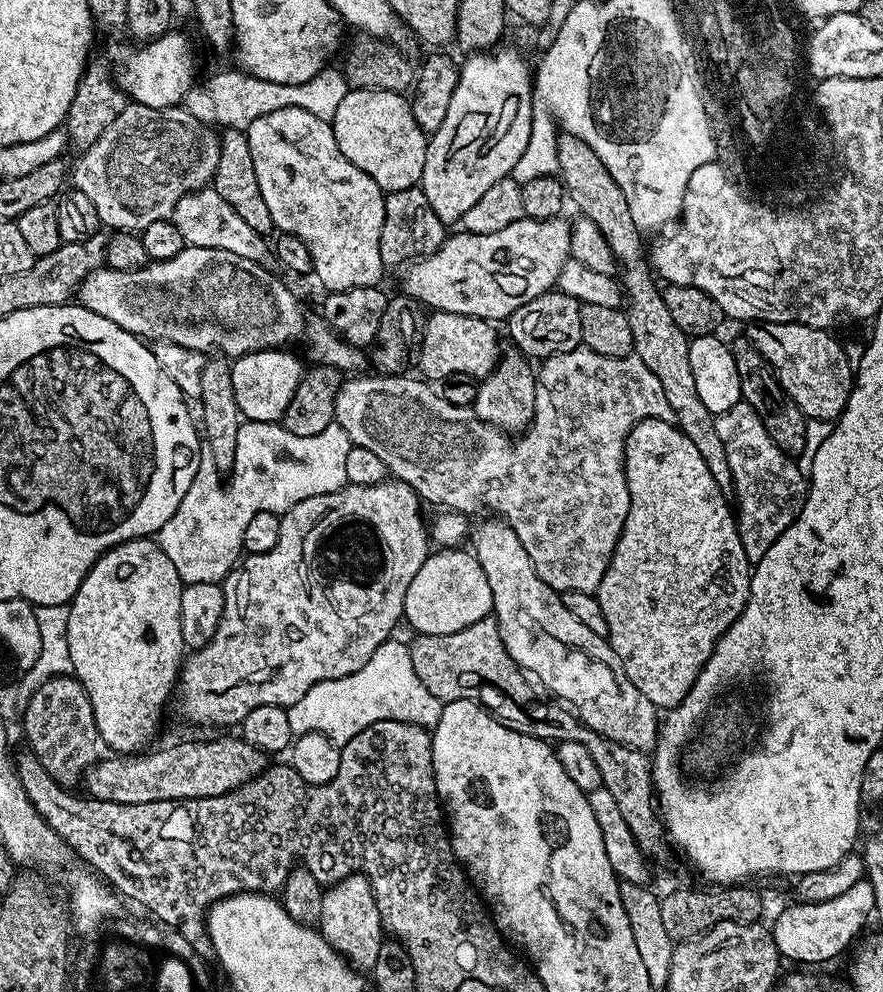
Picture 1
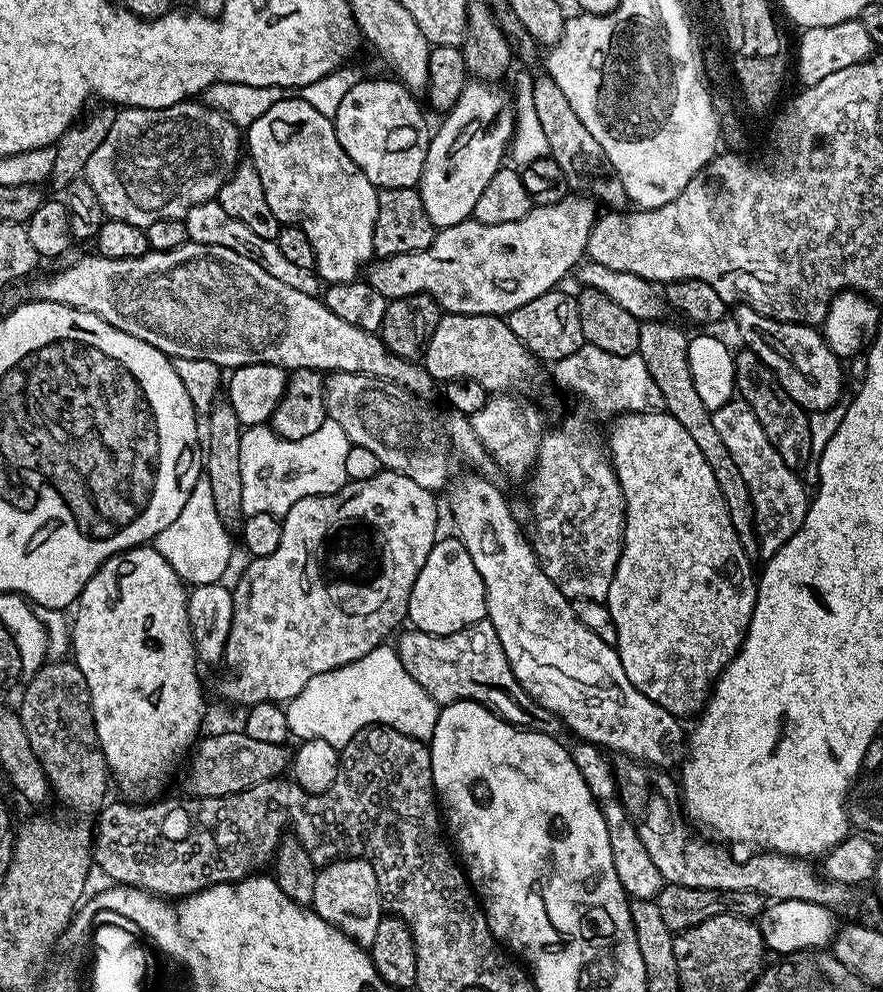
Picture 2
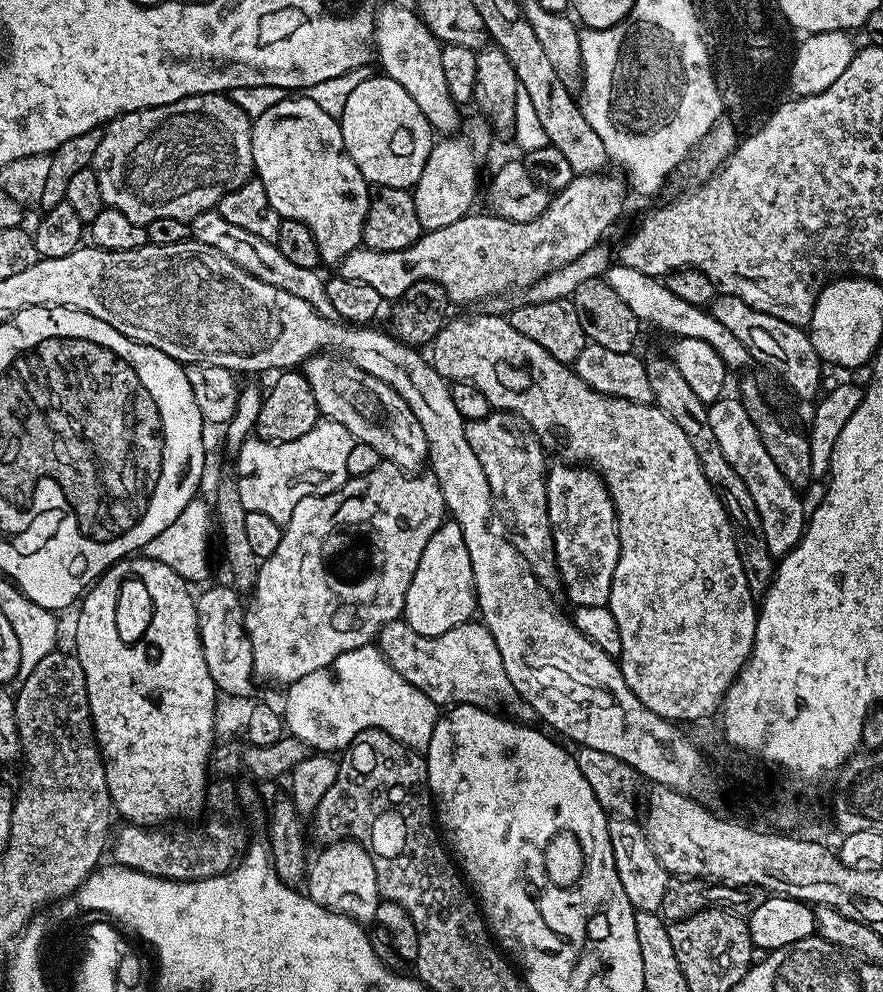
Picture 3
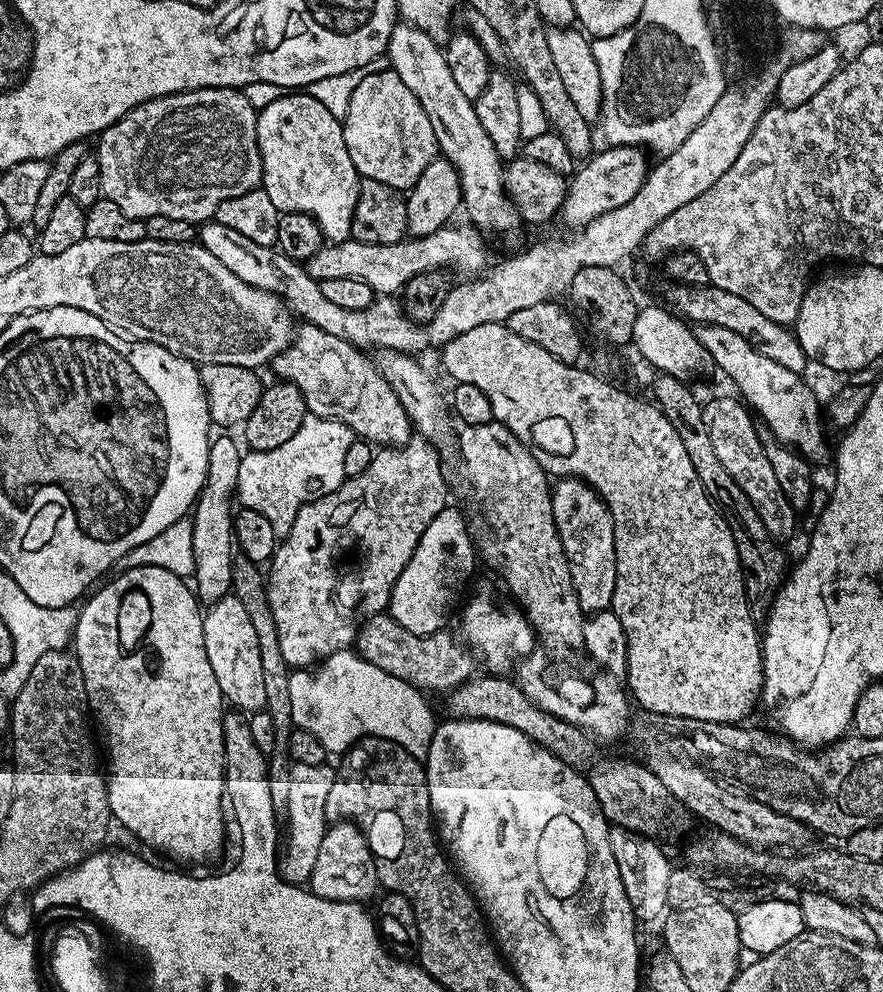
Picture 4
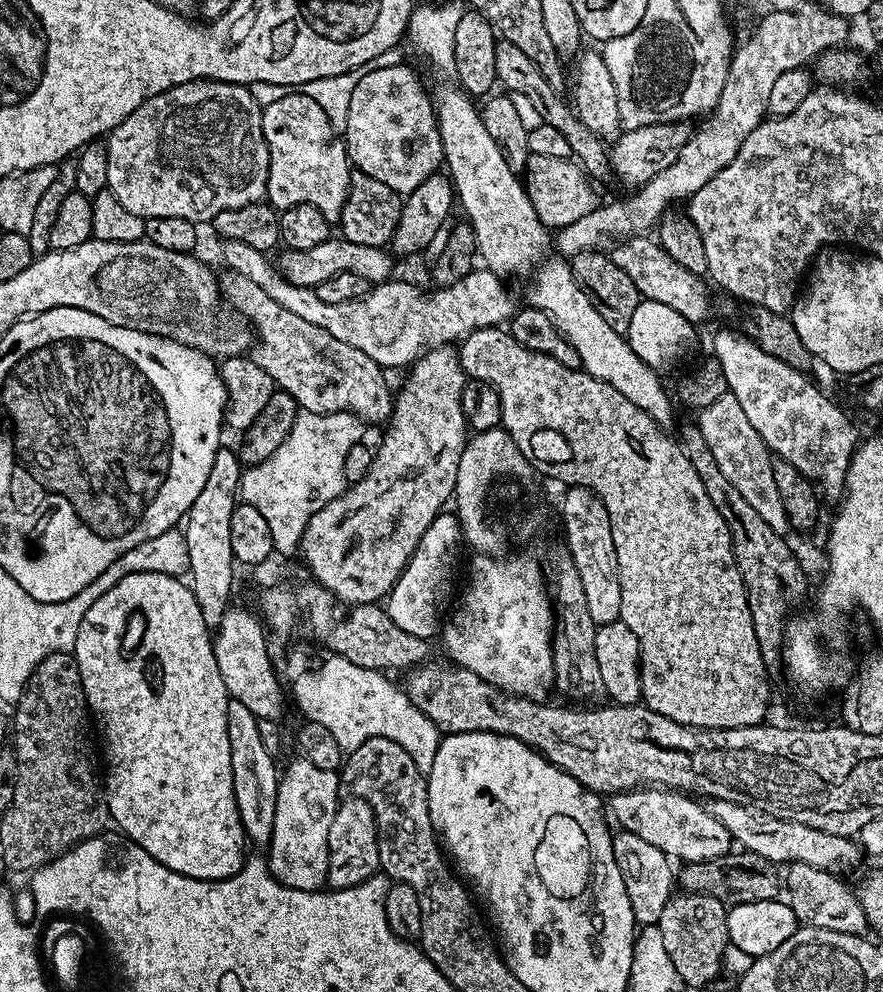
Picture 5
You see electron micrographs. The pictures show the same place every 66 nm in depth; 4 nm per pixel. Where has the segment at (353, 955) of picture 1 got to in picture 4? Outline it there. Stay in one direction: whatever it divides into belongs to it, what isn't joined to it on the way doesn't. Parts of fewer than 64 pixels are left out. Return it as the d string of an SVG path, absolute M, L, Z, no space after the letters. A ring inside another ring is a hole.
M356 822L333 823L322 838L322 846L318 846L318 862L314 862L310 891L327 900L364 902L375 888L378 888L376 858L368 845L365 829Z

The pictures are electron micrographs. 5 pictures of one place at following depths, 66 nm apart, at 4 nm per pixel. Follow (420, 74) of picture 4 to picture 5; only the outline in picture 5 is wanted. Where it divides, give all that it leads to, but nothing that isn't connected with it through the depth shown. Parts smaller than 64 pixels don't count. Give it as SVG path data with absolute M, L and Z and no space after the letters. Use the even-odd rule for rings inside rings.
M455 83L440 84L431 93L436 121L444 147L443 163L458 204L464 207L467 223L476 235L476 251L489 272L509 278L515 272L528 272L548 248L549 229L538 218L524 189L524 181L506 162L498 142L490 138L473 99Z

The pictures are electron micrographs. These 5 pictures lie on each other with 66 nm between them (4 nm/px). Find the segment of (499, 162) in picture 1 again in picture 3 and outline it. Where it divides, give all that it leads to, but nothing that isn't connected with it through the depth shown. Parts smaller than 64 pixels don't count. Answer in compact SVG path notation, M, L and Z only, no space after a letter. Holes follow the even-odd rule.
M487 123L472 124L463 130L449 135L447 138L440 138L435 141L426 158L425 169L421 177L411 189L414 198L414 208L418 210L418 222L424 232L433 232L442 226L450 226L450 222L458 222L458 218L469 215L473 211L472 203L476 200L476 187L480 184L480 163L484 160L484 151L492 144L494 139Z

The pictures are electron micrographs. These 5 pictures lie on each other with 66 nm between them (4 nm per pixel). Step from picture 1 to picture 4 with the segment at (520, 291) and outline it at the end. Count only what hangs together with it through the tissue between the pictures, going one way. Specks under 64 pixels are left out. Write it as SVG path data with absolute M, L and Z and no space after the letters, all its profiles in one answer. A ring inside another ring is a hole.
M617 144L605 149L605 152L597 151L585 163L589 163L585 168L577 167L571 177L568 196L564 199L562 220L565 220L572 230L585 228L590 222L594 222L594 218L610 210L618 210L618 206L626 206L626 202L630 202L630 198L638 194L644 179L648 177L650 163L648 164L647 158L644 157L646 152L643 147ZM463 222L457 228L445 226L434 230L434 234L405 238L393 244L371 244L358 242L351 238L341 244L325 243L314 258L306 262L308 273L316 280L326 278L358 278L358 282L366 282L380 296L392 296L399 293L414 278L423 272L435 268L451 270L464 278L475 278L489 267L488 244L485 233L471 223Z

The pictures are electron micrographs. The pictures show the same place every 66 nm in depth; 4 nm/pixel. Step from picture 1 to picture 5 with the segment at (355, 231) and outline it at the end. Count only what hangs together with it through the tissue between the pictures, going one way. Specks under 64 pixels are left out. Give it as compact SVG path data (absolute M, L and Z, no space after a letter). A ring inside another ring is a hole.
M285 94L278 102L263 105L262 130L270 150L270 170L268 171L267 203L277 210L290 206L309 204L318 206L322 214L326 214L329 222L339 221L344 203L348 197L348 183L352 177L348 149L343 143L332 144L334 133L330 126L330 118L326 118L326 110L314 102L314 98L303 94Z

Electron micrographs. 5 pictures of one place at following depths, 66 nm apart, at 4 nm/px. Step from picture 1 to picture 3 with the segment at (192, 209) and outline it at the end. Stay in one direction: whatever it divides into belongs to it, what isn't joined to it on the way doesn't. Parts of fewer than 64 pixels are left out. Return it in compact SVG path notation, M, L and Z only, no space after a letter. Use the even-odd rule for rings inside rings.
M219 211L203 212L190 221L191 239L202 242L206 246L214 246L226 258L230 258L242 270L254 274L254 278L262 278L262 282L270 282L270 286L278 286L278 290L286 290L286 294L294 294L294 298L302 298L302 302L310 302L318 314L329 318L336 316L334 306L330 306L330 298L326 298L325 277L319 276L321 273L315 268L298 266L295 262L290 262L278 250L275 244L262 242L262 238L254 238L254 234L249 234L247 230L242 230L226 218L220 216Z

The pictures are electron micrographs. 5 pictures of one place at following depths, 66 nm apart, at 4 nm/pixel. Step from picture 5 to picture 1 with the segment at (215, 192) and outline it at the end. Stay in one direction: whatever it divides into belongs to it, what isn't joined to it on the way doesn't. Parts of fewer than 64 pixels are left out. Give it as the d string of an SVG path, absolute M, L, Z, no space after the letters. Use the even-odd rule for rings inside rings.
M129 102L126 110L106 126L106 134L79 157L70 172L74 188L86 194L98 212L105 229L139 233L141 228L171 217L174 206L186 194L207 188L213 183L220 157L220 138L215 127L198 122L183 106L151 108Z

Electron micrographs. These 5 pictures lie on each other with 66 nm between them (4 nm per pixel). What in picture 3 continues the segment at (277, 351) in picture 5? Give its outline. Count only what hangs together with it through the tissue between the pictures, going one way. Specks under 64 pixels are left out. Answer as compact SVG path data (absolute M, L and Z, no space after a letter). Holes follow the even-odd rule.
M336 354L314 355L304 361L302 371L314 390L314 402L323 419L346 426L353 441L374 446L389 464L397 464L405 470L425 467L428 455L426 434L422 434L422 422L414 418L414 410L402 402L402 394Z

